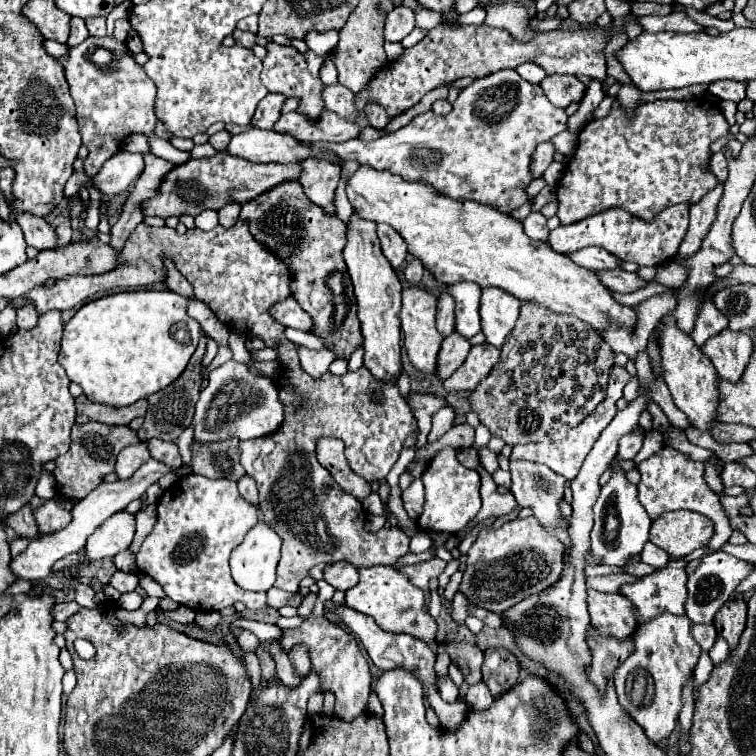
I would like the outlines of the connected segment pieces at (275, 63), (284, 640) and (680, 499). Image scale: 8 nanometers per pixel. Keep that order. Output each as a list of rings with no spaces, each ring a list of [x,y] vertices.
[[[267,42],[267,56],[263,58],[263,70],[261,70],[261,82],[267,86],[269,92],[279,92],[285,96],[293,96],[299,98],[299,108],[297,112],[307,116],[309,120],[319,120],[321,112],[323,112],[323,98],[321,98],[321,90],[323,90],[323,82],[319,78],[319,70],[325,62],[325,56],[315,54],[313,50],[307,52],[299,52],[297,48],[285,44],[279,46],[275,42]]]
[[[307,594],[303,604],[297,608],[297,616],[303,618],[303,622],[297,628],[283,630],[277,638],[281,650],[285,654],[291,652],[295,646],[305,646],[311,658],[311,670],[319,674],[321,680],[321,692],[333,692],[335,694],[335,716],[349,722],[365,712],[367,698],[371,694],[371,672],[369,664],[359,652],[357,638],[353,632],[341,628],[339,624],[329,622],[325,616],[313,616],[313,604],[317,594]]]
[[[663,446],[657,454],[647,458],[645,462],[641,462],[637,466],[637,470],[641,472],[641,480],[637,484],[639,502],[647,510],[649,518],[657,518],[659,514],[663,514],[667,510],[693,510],[693,512],[707,516],[715,524],[715,534],[711,536],[711,540],[707,544],[708,554],[716,552],[729,540],[733,530],[731,530],[729,518],[719,502],[719,496],[703,480],[703,462],[694,461],[678,450],[673,450],[671,446]]]

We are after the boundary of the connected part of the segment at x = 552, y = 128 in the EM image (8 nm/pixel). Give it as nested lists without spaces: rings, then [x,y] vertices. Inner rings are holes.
[[[503,68],[497,70],[485,78],[473,80],[467,88],[463,88],[453,102],[453,110],[447,116],[435,116],[431,110],[425,114],[419,114],[413,118],[405,128],[399,128],[397,132],[391,132],[387,136],[381,136],[373,142],[365,140],[347,140],[341,144],[333,142],[309,142],[311,152],[315,160],[331,160],[329,156],[335,154],[341,164],[347,160],[357,160],[361,164],[369,164],[379,170],[389,170],[405,180],[425,180],[433,184],[443,194],[449,194],[451,198],[463,198],[463,200],[477,200],[481,204],[491,204],[493,208],[501,210],[503,214],[513,212],[523,202],[529,200],[525,194],[525,186],[533,180],[529,178],[529,162],[531,154],[537,148],[539,142],[551,140],[555,134],[565,131],[567,114],[563,108],[553,106],[539,84],[525,82],[515,70]]]

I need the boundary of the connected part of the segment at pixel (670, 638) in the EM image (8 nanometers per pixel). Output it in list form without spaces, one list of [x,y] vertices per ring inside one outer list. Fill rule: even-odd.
[[[659,614],[657,618],[637,626],[637,630],[633,634],[633,652],[627,656],[627,660],[623,664],[619,664],[615,668],[613,680],[615,680],[615,690],[617,690],[617,698],[619,698],[621,706],[637,722],[641,720],[639,724],[651,742],[659,744],[659,742],[667,740],[669,734],[673,732],[673,728],[677,724],[677,716],[683,706],[681,694],[683,694],[685,684],[693,676],[699,654],[701,654],[701,648],[691,638],[691,622],[685,616]],[[635,670],[645,670],[651,676],[655,676],[655,694],[653,694],[651,704],[647,704],[647,706],[633,706],[625,694],[625,680]]]

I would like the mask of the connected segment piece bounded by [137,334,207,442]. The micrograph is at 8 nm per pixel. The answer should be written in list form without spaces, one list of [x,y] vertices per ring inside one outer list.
[[[203,334],[199,344],[197,344],[197,350],[193,352],[187,368],[183,370],[183,374],[171,382],[165,390],[159,390],[157,394],[151,394],[147,398],[149,402],[149,408],[147,408],[147,414],[145,414],[145,422],[143,426],[137,430],[137,436],[139,440],[151,440],[151,438],[161,438],[161,440],[169,440],[169,442],[177,442],[179,434],[189,428],[191,424],[191,418],[193,418],[193,412],[195,412],[195,404],[199,400],[199,388],[201,388],[201,368],[199,368],[199,362],[205,354],[205,346],[207,346],[207,336]]]

